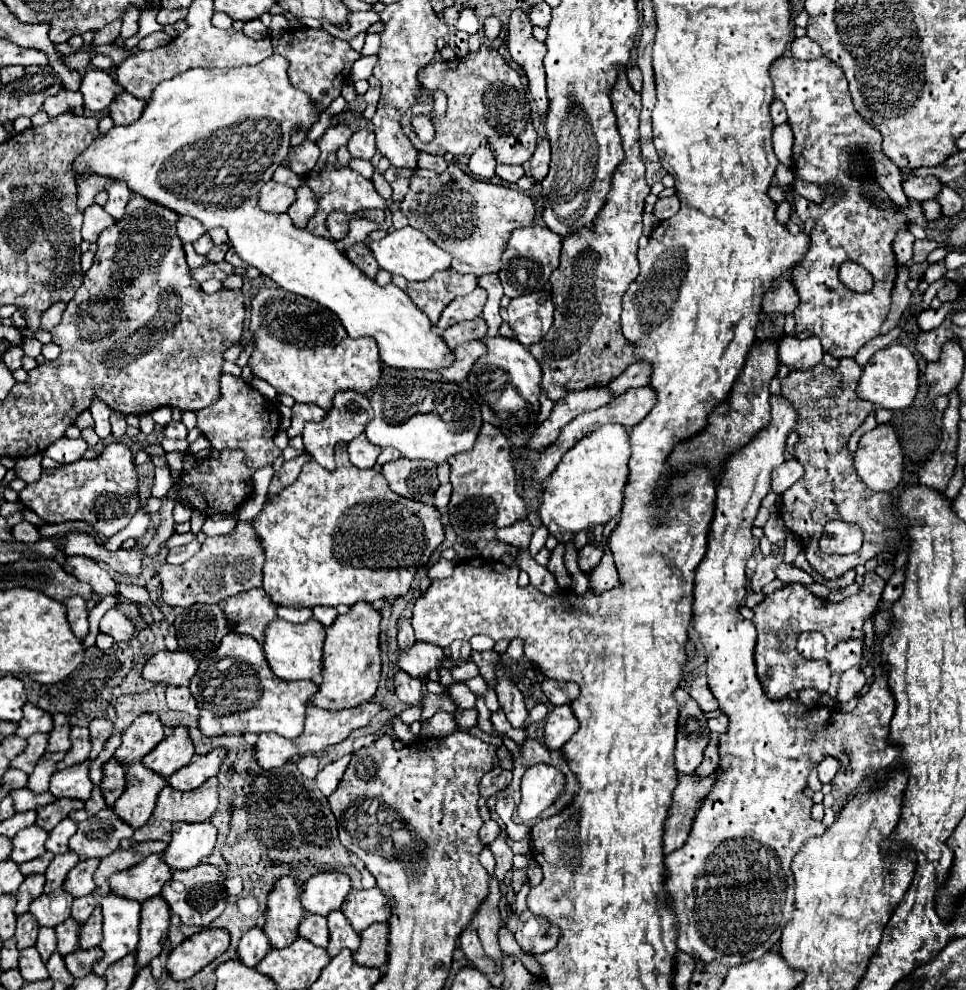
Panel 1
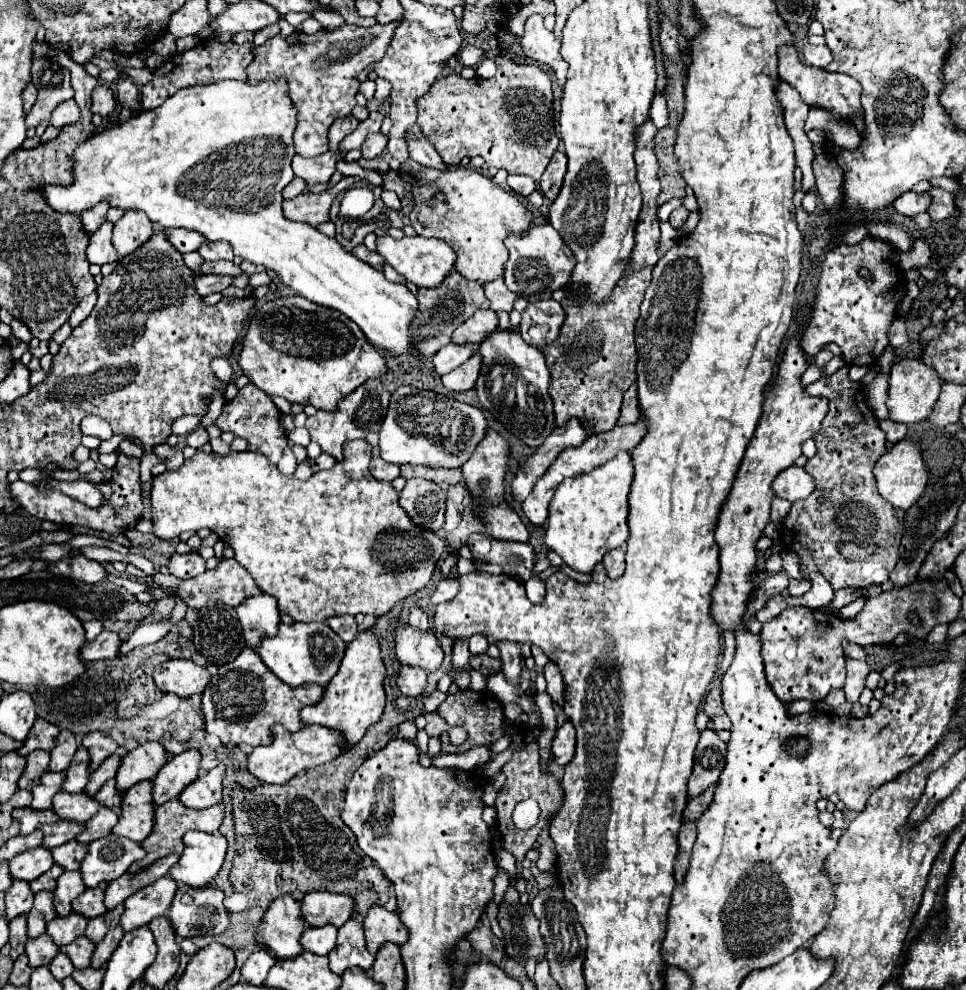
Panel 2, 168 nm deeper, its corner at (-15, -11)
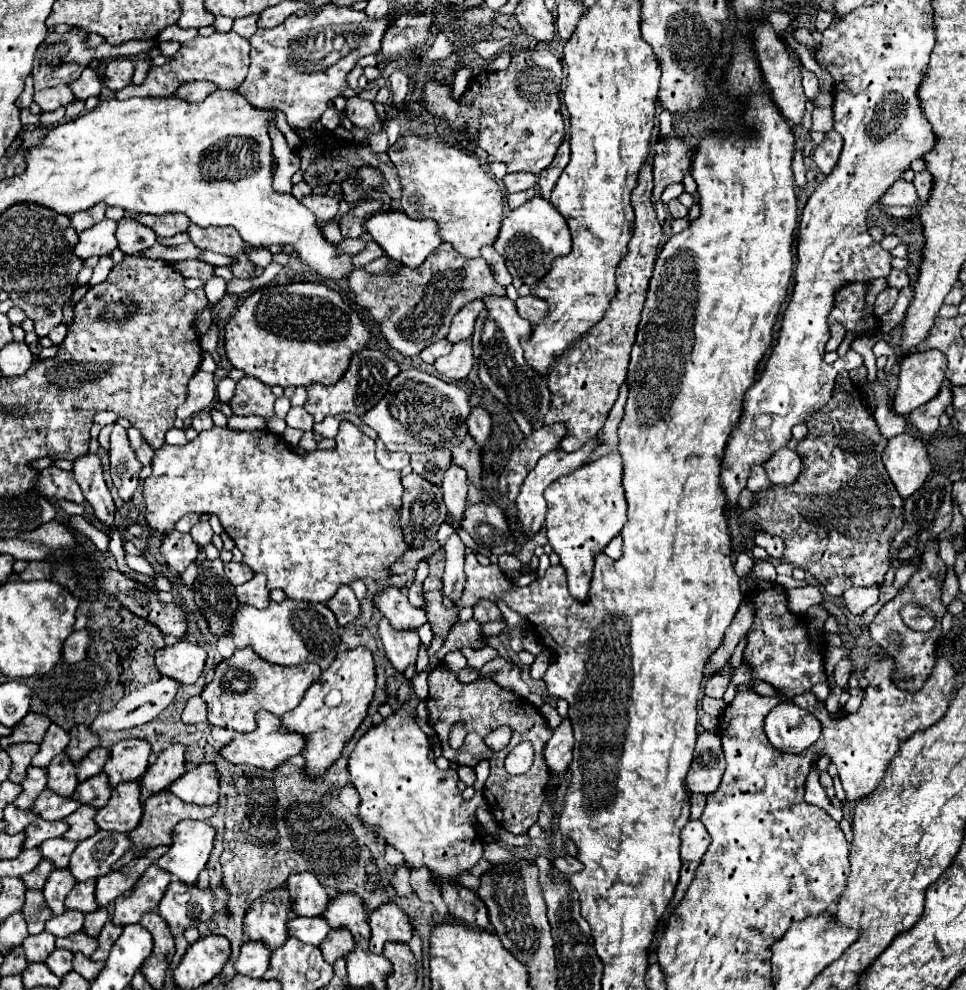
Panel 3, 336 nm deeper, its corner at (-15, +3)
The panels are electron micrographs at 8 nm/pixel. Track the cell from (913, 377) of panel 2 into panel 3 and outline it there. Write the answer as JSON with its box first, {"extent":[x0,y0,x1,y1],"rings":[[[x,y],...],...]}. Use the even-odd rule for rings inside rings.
{"extent":[894,350,946,414],"rings":[[[938,350],[908,354],[898,372],[898,390],[894,398],[894,412],[910,414],[914,408],[930,402],[942,388],[946,372],[946,356]]]}

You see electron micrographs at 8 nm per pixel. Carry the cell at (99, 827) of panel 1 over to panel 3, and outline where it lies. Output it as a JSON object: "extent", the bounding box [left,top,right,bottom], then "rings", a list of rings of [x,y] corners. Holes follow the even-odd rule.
{"extent":[68,830,130,882],"rings":[[[98,830],[94,836],[82,840],[76,850],[72,852],[70,856],[70,864],[68,864],[68,870],[72,872],[72,876],[78,880],[78,882],[84,882],[84,880],[90,880],[90,878],[100,878],[104,874],[108,874],[112,870],[112,864],[130,848],[130,840],[126,834],[120,834],[120,832],[104,832],[104,830]]]}

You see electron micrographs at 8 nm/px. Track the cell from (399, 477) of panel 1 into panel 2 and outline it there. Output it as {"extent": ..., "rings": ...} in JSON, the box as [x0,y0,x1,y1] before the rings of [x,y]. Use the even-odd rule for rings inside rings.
{"extent":[400,478,446,530],"rings":[[[412,478],[406,482],[400,492],[400,506],[408,512],[408,516],[430,530],[440,530],[444,524],[444,502],[446,490],[440,490],[434,482],[424,478]]]}

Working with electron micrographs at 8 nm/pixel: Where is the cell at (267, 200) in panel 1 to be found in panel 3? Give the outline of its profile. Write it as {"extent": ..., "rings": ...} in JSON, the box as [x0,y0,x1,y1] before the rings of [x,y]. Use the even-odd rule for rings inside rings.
{"extent":[302,194,340,222],"rings":[[[308,194],[308,196],[302,198],[302,204],[310,212],[314,212],[314,216],[318,220],[324,220],[324,222],[328,222],[328,220],[332,220],[336,216],[338,202],[340,200],[336,196],[324,196],[324,194]]]}

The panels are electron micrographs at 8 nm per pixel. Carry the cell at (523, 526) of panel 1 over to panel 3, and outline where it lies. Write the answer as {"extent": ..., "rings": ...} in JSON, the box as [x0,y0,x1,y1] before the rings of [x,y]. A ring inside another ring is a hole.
{"extent":[452,436,482,486],"rings":[[[464,436],[462,444],[452,448],[452,460],[468,472],[468,482],[480,486],[482,476],[482,462],[480,462],[480,448],[472,440],[472,436]]]}

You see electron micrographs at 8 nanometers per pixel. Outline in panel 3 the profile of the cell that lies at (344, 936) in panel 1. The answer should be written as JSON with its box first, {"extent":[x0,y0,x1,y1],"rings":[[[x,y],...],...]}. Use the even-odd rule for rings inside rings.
{"extent":[318,928,354,964],"rings":[[[338,928],[338,930],[332,930],[324,942],[318,946],[324,954],[324,960],[328,964],[334,964],[338,958],[346,956],[348,952],[352,952],[354,948],[354,940],[352,940],[352,934],[344,928]]]}

